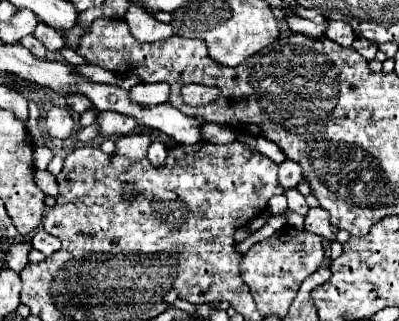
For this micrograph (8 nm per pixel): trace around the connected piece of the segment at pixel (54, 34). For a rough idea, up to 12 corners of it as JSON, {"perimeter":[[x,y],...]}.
{"perimeter":[[38,23],[34,37],[56,52],[65,45],[61,31]]}

